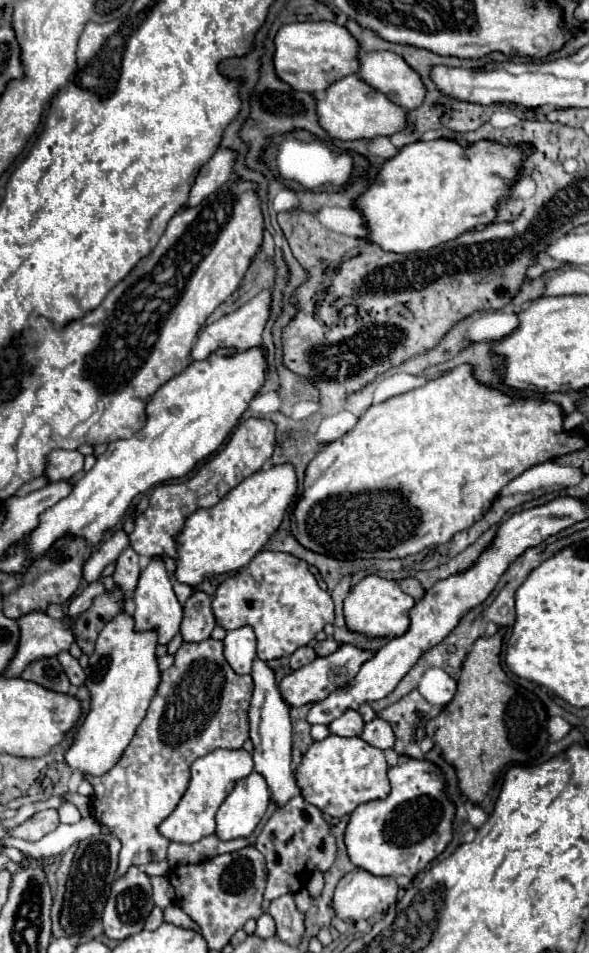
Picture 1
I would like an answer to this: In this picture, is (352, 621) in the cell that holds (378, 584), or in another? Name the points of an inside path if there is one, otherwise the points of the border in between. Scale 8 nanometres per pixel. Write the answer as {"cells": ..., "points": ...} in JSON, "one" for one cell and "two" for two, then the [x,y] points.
{"cells":"one","points":[[372,599]]}

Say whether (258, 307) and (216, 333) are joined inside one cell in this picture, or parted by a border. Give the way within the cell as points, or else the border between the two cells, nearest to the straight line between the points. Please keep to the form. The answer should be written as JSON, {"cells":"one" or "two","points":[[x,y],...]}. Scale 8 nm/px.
{"cells":"one","points":[[236,321]]}

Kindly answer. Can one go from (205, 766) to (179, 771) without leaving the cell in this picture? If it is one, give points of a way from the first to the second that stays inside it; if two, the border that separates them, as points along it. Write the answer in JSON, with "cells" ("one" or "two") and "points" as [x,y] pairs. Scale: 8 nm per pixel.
{"cells":"two","points":[[171,842],[158,831],[158,827],[178,806],[180,799],[182,799],[186,789],[188,789],[192,763],[216,749],[242,749]]}

